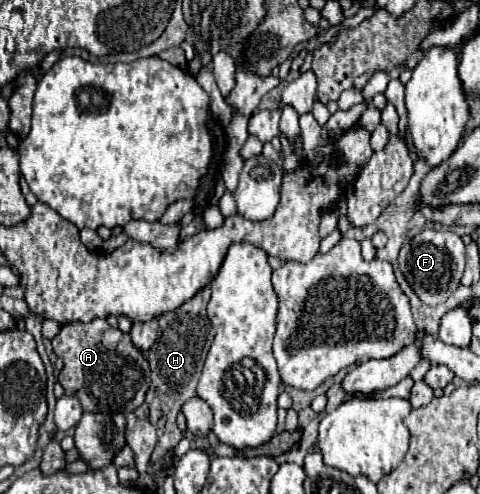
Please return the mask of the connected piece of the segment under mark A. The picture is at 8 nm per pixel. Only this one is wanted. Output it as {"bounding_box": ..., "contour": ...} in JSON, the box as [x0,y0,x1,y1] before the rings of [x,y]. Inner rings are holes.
{"bounding_box":[53,318,151,414],"contour":[[[105,318],[61,326],[59,334],[53,338],[53,352],[65,364],[59,374],[59,384],[65,388],[65,394],[81,400],[83,412],[129,414],[143,404],[151,384],[149,362],[131,342],[131,336],[109,326]]]}

